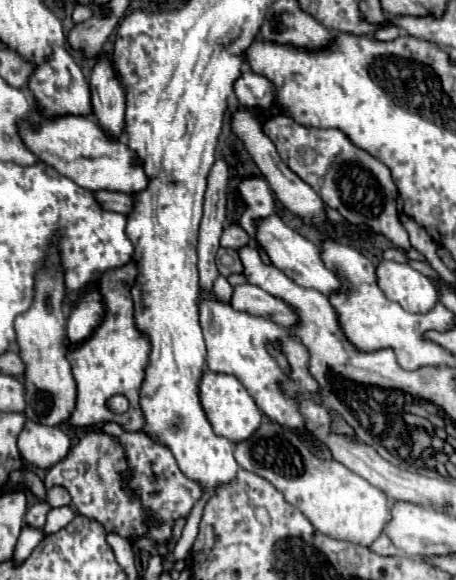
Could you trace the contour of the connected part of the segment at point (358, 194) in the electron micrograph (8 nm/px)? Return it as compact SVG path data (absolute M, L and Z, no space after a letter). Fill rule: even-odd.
M284 115L268 117L264 121L264 133L272 139L272 143L276 143L284 163L302 181L306 181L324 199L326 205L336 209L350 223L366 223L374 231L388 237L396 247L404 251L410 249L408 233L398 219L398 189L390 177L390 169L384 163L352 145L338 129L302 127Z

